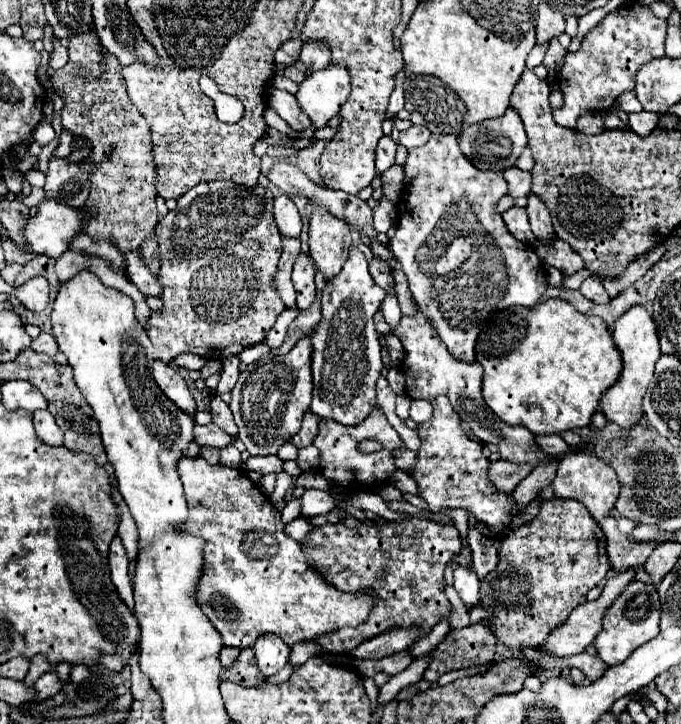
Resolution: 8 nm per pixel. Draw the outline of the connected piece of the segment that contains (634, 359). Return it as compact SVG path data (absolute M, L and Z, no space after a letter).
M637 304L637 306L629 308L623 316L619 316L619 320L615 320L615 324L613 324L613 340L621 352L623 368L621 368L617 382L601 398L601 412L605 414L607 420L613 420L621 428L631 428L643 416L641 400L647 392L647 386L653 378L655 364L661 356L657 326L653 324L649 310L641 304Z

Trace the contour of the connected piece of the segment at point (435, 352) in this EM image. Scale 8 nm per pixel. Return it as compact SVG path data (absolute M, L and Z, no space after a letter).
M419 308L413 316L401 316L401 322L397 326L391 328L391 332L401 340L403 344L403 362L401 362L401 370L407 376L407 388L405 394L409 398L425 398L425 400L433 400L435 396L443 394L449 398L453 410L461 416L463 422L469 424L469 428L473 430L473 434L481 440L481 442L489 442L489 444L497 444L499 454L503 460L507 462L515 462L515 464L531 464L531 466L539 466L549 462L549 454L545 454L535 442L533 442L533 434L527 428L521 426L507 426L505 422L497 420L497 416L487 408L483 396L481 396L481 376L483 376L483 368L477 362L461 362L457 358L453 358L445 344L441 342L441 338L437 336L435 328L425 320L425 316L421 316Z

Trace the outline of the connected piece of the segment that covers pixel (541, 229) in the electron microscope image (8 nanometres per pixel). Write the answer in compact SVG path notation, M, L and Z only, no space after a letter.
M529 194L529 206L527 206L527 214L529 214L529 222L531 222L531 232L535 234L537 240L541 240L543 244L553 244L555 240L555 232L551 226L551 216L549 210L545 208L545 204L535 196Z

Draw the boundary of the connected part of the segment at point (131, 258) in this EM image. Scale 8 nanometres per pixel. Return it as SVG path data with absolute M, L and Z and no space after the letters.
M141 250L125 252L125 264L127 264L127 278L139 288L143 296L161 296L161 282L159 278L147 268Z

